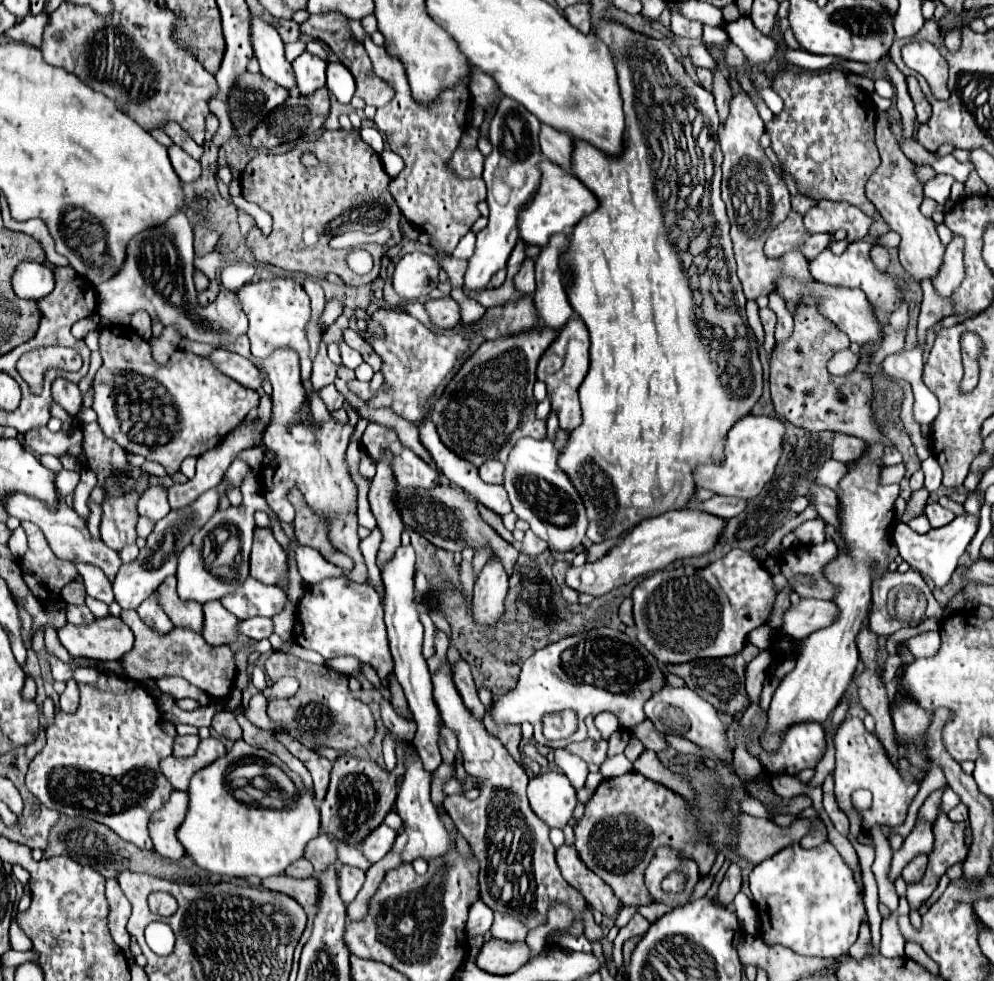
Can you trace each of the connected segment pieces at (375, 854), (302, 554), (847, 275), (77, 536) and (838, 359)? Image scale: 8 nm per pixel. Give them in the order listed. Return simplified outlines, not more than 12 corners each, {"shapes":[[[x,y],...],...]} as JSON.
{"shapes":[[[380,824],[358,848],[370,864],[390,852],[396,830]],[[296,546],[296,564],[306,584],[342,576],[310,546]],[[872,244],[822,250],[808,268],[814,278],[860,288],[878,310],[894,312],[902,292],[880,274]],[[24,492],[4,508],[40,526],[58,558],[96,564],[116,576],[118,552],[94,540],[66,502],[50,510]],[[840,350],[830,358],[828,372],[848,374],[856,368],[854,352]]]}

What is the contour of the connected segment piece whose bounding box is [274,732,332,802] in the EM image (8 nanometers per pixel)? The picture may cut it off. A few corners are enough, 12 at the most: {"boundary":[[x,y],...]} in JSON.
{"boundary":[[276,732],[290,754],[308,768],[316,800],[328,790],[332,762],[286,732]]}

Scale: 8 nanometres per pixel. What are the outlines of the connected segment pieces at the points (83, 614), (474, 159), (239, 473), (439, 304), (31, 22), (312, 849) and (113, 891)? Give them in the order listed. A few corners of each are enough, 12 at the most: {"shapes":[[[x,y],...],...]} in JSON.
{"shapes":[[[68,604],[66,618],[72,624],[92,622],[94,614],[86,604]],[[458,148],[452,168],[464,178],[482,176],[484,156],[478,148]],[[232,462],[226,480],[240,486],[248,472],[246,462]],[[454,298],[426,300],[434,328],[446,330],[460,322]],[[30,14],[4,34],[10,40],[40,46],[46,14]],[[320,832],[308,842],[304,858],[320,872],[336,862],[336,846]],[[116,880],[106,882],[110,906],[108,930],[122,950],[128,950],[126,922],[130,902]]]}

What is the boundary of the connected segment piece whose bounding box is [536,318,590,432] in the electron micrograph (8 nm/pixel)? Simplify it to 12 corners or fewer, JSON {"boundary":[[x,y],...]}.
{"boundary":[[572,318],[544,352],[546,382],[560,428],[582,418],[578,388],[590,364],[586,324]]}

